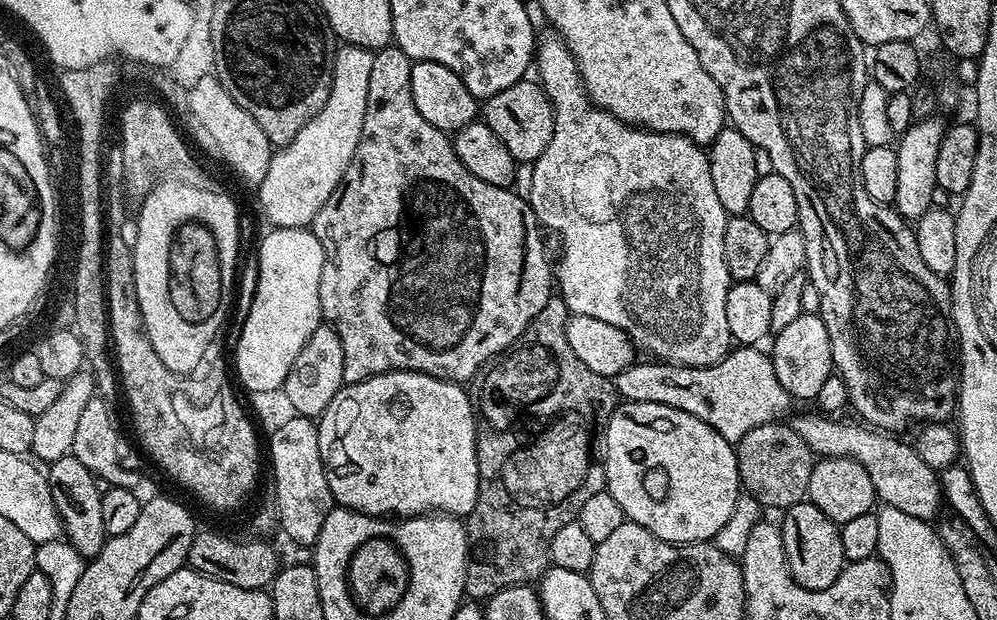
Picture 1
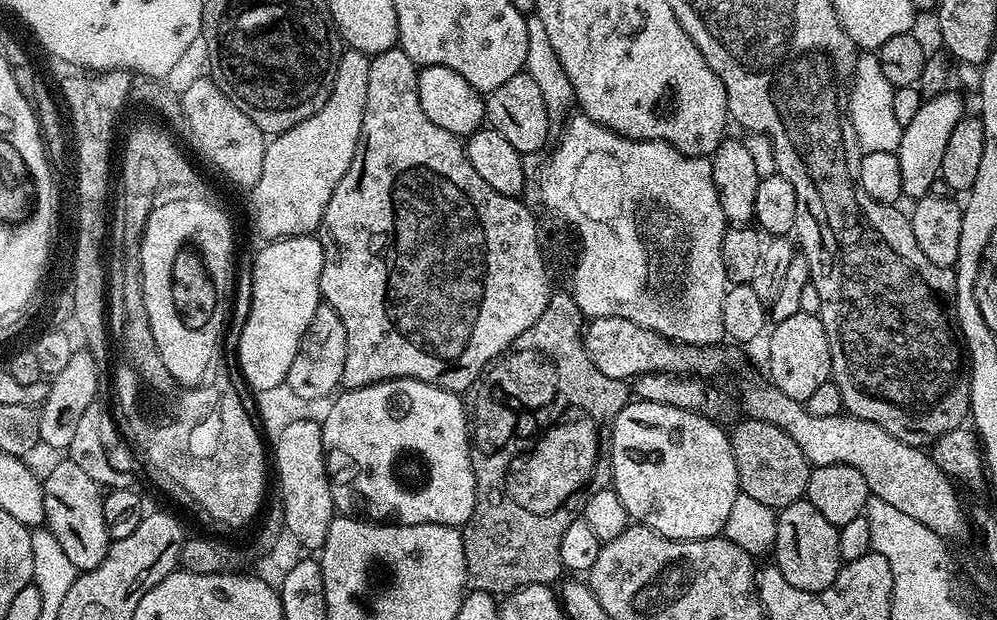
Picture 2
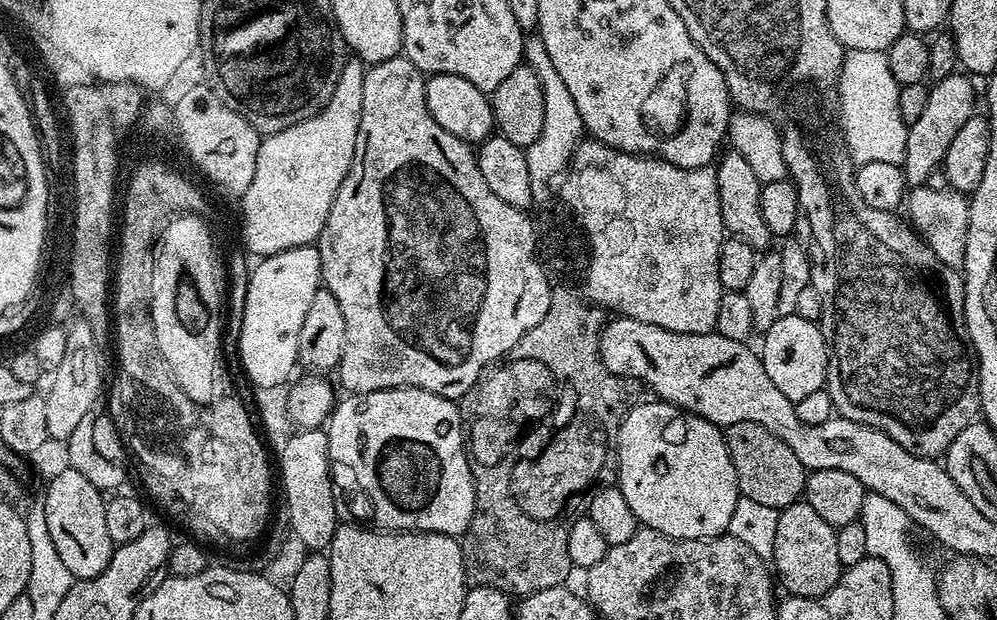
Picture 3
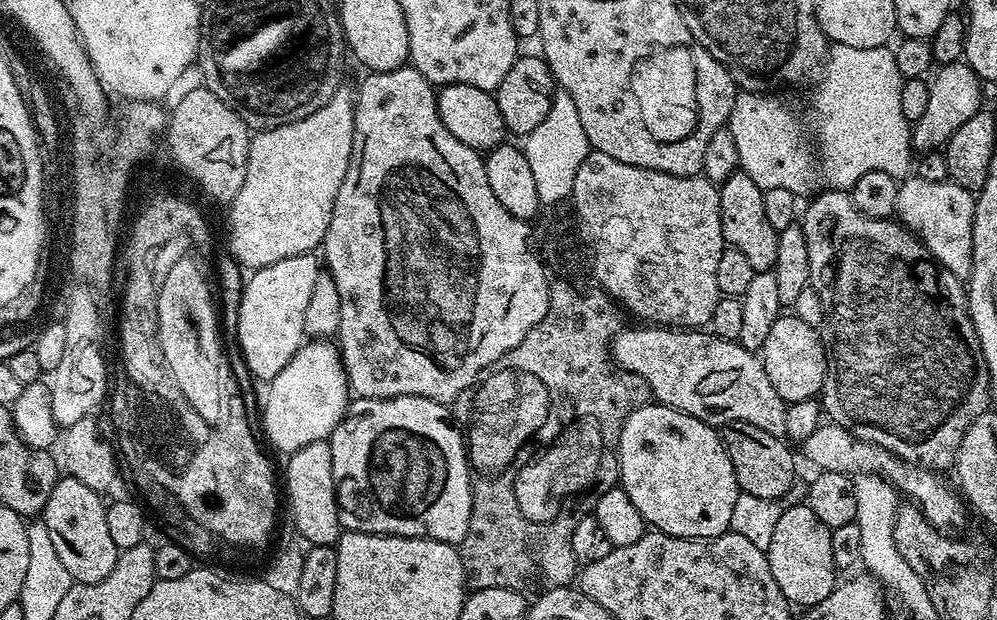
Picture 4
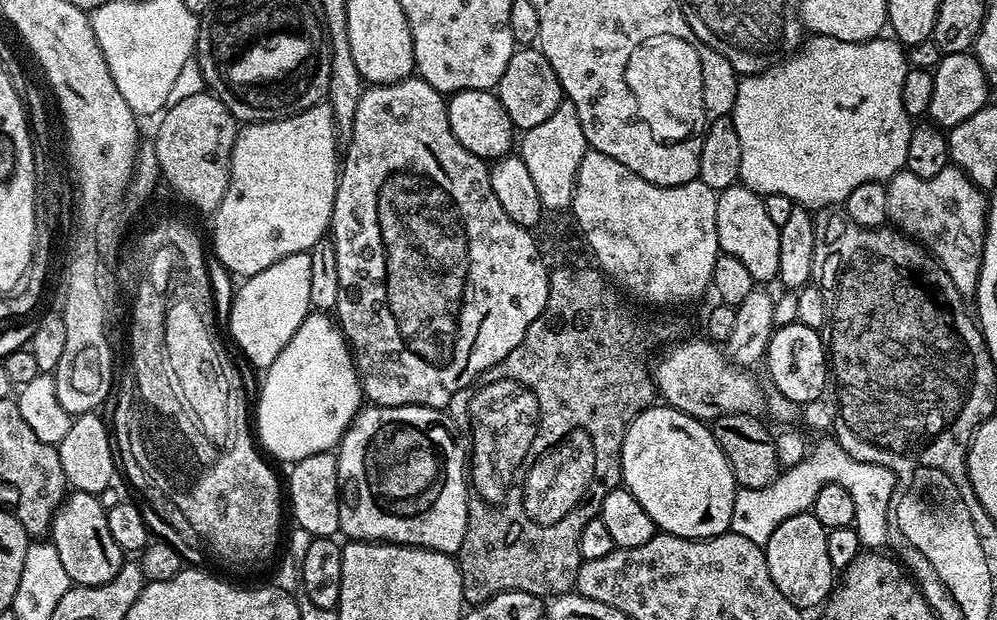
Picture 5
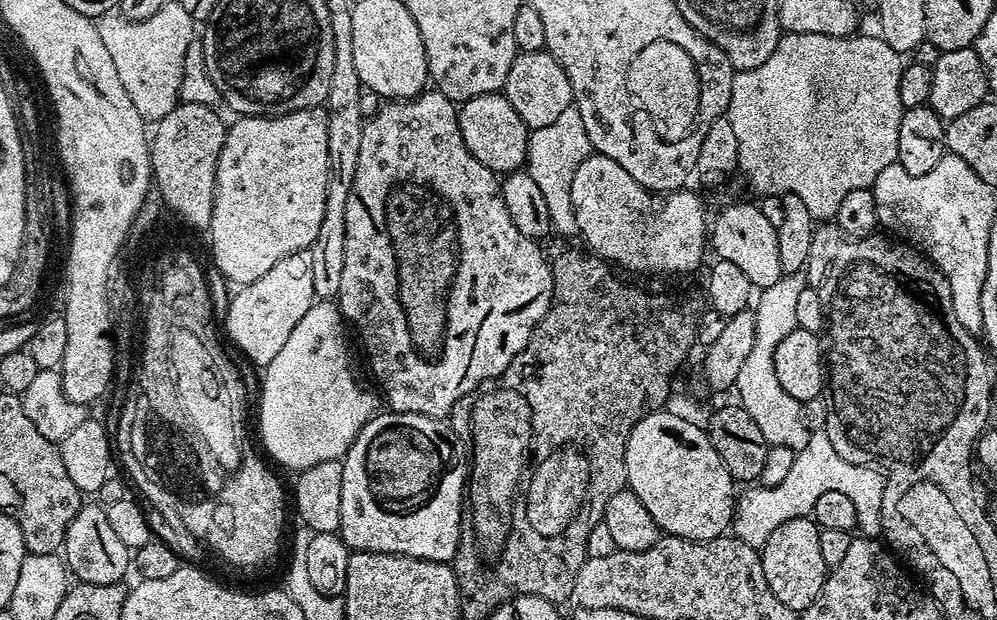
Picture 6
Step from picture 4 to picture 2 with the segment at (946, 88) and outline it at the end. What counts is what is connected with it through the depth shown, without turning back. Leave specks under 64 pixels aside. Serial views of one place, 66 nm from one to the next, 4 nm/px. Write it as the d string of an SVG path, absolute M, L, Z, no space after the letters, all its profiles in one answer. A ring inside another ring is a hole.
M945 90L936 98L921 103L918 115L903 125L901 142L895 153L898 158L898 167L902 170L902 190L909 201L915 202L928 195L934 180L940 178L942 153L950 138L954 126L966 115L964 100L958 93Z

